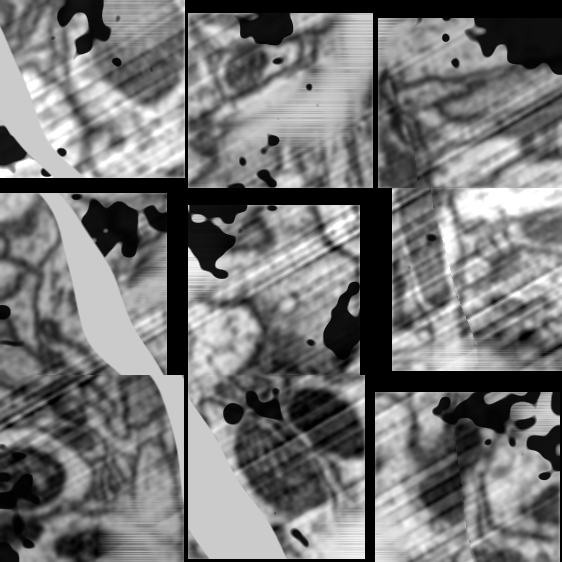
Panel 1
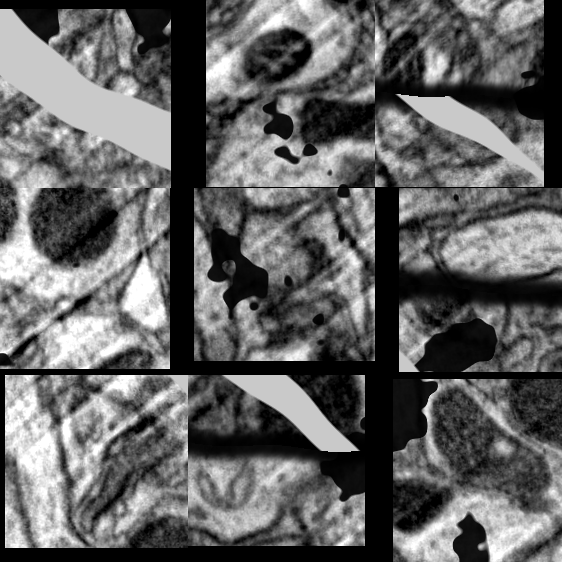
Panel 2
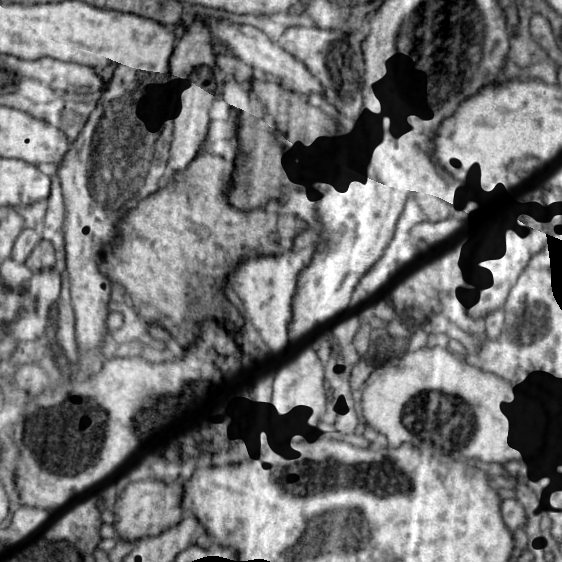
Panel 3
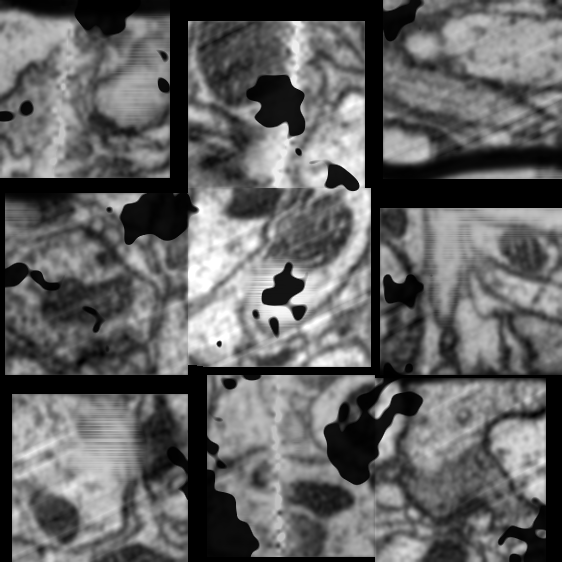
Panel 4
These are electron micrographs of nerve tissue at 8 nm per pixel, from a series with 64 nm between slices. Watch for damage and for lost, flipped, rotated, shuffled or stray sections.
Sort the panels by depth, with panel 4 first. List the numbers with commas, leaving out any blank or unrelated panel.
4, 1, 3, 2

